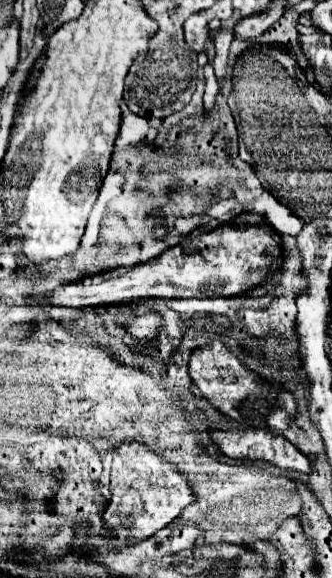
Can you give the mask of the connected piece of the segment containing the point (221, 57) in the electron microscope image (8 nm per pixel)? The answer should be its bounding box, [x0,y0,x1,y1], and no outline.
[214,31,232,85]

